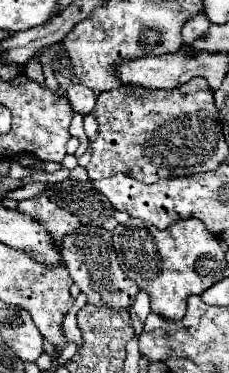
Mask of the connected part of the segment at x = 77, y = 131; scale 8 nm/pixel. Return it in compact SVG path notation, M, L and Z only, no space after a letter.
M75 114L73 116L69 126L69 133L72 137L76 137L80 142L80 146L75 152L75 156L78 159L86 152L89 144L89 139L85 134L83 126L83 115Z

